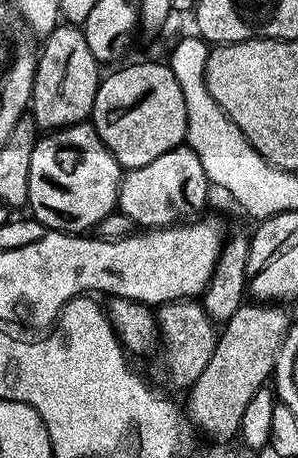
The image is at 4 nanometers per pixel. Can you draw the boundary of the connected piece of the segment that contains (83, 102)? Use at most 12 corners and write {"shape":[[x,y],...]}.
{"shape":[[83,29],[43,39],[30,103],[44,132],[88,122],[102,66]]}

